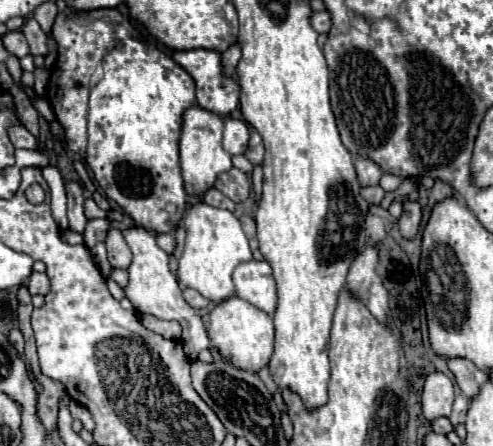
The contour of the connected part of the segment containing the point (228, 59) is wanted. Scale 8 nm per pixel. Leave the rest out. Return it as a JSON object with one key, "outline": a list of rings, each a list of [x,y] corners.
{"outline":[[[238,43],[236,45],[232,45],[230,49],[226,49],[224,53],[222,53],[222,67],[224,67],[224,73],[226,75],[234,75],[234,71],[236,71],[236,65],[238,65],[238,61],[240,61],[240,47],[238,47]]]}

